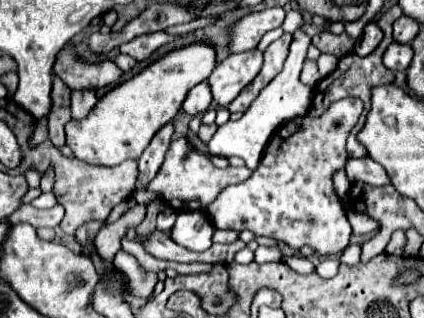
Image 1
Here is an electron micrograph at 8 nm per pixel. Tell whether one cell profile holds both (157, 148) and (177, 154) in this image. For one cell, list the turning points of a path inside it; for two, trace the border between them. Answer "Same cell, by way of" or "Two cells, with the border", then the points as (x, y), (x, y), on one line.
Two cells, with the border (146, 189), (148, 184), (158, 175), (173, 139)

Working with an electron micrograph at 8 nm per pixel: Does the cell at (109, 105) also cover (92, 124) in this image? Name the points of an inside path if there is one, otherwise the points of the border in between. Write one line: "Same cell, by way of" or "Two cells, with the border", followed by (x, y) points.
Same cell, by way of (103, 116)

